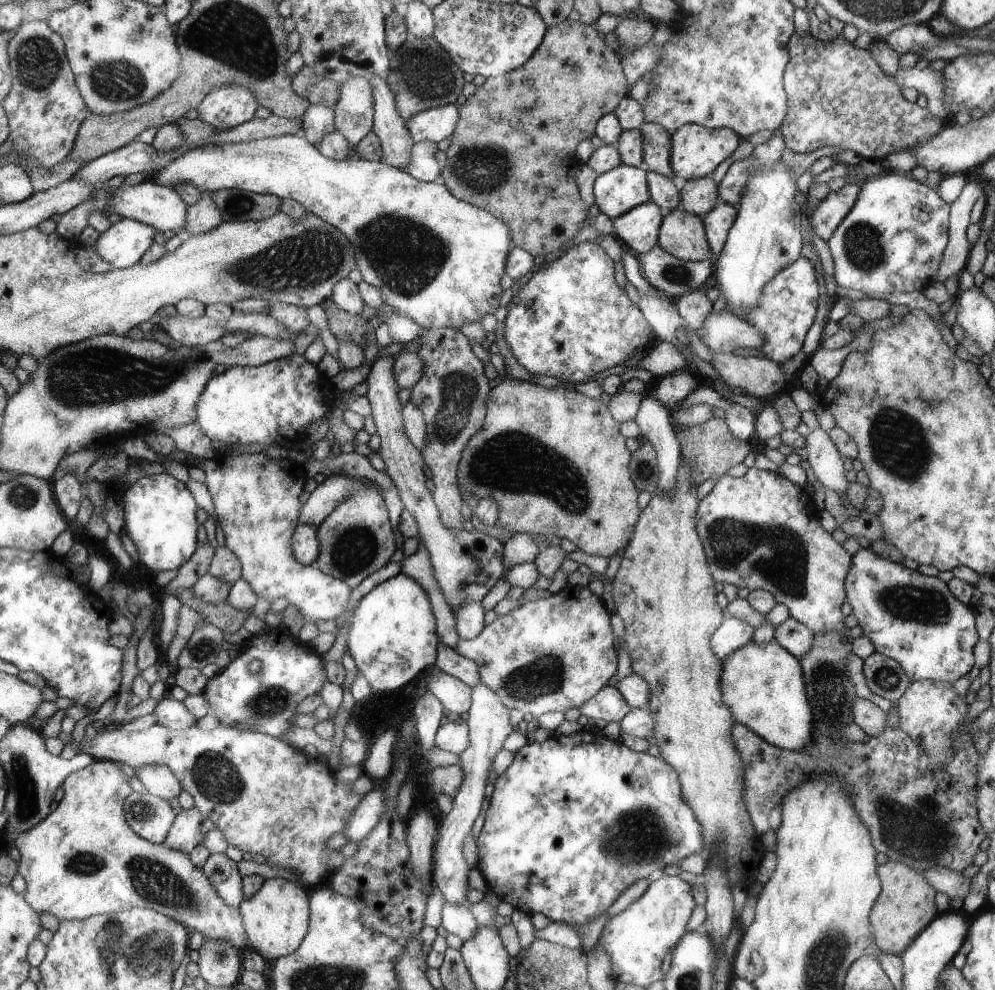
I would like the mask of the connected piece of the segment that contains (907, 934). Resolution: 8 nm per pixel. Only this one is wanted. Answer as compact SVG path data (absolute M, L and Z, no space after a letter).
M886 862L878 866L878 878L882 882L882 894L880 894L880 898L877 898L876 904L870 912L874 940L877 948L882 952L901 955L916 936L934 920L936 892L920 871L906 866L903 862Z

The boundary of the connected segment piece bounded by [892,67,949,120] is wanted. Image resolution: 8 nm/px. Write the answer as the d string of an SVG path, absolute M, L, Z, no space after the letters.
M912 67L898 70L898 74L894 74L892 78L894 78L894 82L898 82L898 84L904 86L904 88L913 88L920 94L924 94L928 101L928 110L930 110L930 114L932 114L934 118L942 118L942 120L948 118L949 112L946 108L946 100L944 100L944 98L946 98L946 94L944 94L944 76L940 74L940 71L931 70L928 67L922 70Z

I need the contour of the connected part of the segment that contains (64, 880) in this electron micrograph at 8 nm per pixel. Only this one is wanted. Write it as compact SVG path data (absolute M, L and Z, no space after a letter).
M97 760L64 779L64 796L56 810L48 813L34 828L26 830L22 836L16 836L14 826L8 824L5 827L6 846L16 846L21 853L19 868L27 884L24 898L28 906L32 906L36 914L50 914L60 922L81 921L94 915L114 914L128 909L153 910L200 933L204 941L220 940L230 944L240 952L245 970L264 972L265 958L250 946L240 908L228 906L220 898L216 888L210 884L210 878L192 862L189 854L162 843L150 842L132 830L124 812L124 799L130 794L128 778L116 762Z

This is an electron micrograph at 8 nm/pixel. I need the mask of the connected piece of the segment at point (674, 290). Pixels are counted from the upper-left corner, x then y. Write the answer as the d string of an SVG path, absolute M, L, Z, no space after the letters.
M658 244L651 252L637 255L641 274L656 290L677 300L684 294L698 290L712 274L710 262L684 261Z

